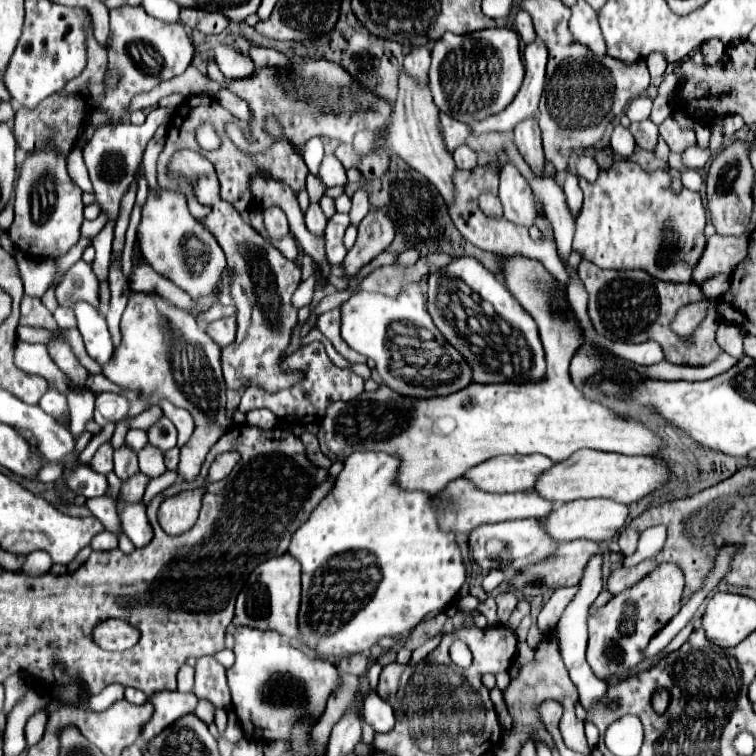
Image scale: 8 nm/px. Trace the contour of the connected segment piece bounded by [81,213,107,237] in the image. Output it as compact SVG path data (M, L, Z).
M99 213L99 217L95 219L95 221L83 221L83 225L81 225L81 235L83 237L95 237L103 227L105 227L105 221L107 219L103 219L103 213Z

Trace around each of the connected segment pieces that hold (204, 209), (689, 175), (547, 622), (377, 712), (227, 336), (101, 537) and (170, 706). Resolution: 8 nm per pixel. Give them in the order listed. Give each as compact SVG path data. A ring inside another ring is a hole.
M187 195L187 203L189 203L189 211L191 211L191 215L193 215L195 219L201 219L201 217L205 217L205 215L211 211L211 207L199 205L193 195Z
M689 169L682 173L682 183L685 187L699 192L704 179L696 170Z
M578 586L558 589L548 602L542 607L537 618L537 625L541 633L547 634L554 630L563 611L577 593Z
M371 695L367 701L365 701L365 711L363 711L363 717L365 717L365 723L371 725L375 731L379 733L385 733L385 731L391 731L393 725L395 725L395 713L391 709L389 703L385 703L379 695Z
M225 317L219 321L213 321L211 325L207 325L207 335L219 345L219 347L227 347L229 343L235 341L235 333L237 333L237 319L233 317Z
M103 531L93 537L90 546L94 551L109 551L109 549L117 547L117 537L109 531Z
M167 691L167 693L155 693L149 699L155 705L155 713L151 721L143 727L141 743L151 741L155 735L159 735L165 727L169 727L175 719L189 715L197 707L197 697L193 693L179 693L179 691Z

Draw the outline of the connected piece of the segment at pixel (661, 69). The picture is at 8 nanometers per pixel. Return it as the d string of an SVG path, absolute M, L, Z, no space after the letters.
M659 53L647 55L645 61L647 61L647 67L649 67L651 77L661 77L661 75L665 73L665 69L667 69L667 59L665 59L665 55L659 55Z

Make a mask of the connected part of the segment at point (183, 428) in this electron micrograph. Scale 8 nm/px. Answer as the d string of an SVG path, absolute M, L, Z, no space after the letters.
M167 399L159 401L159 407L163 409L165 417L169 417L169 419L173 421L173 425L177 427L177 431L179 431L179 441L177 441L177 445L183 447L183 445L189 441L191 433L195 431L195 423L193 423L193 419L191 419L191 413L187 413L185 409L175 407L175 405L169 403Z

